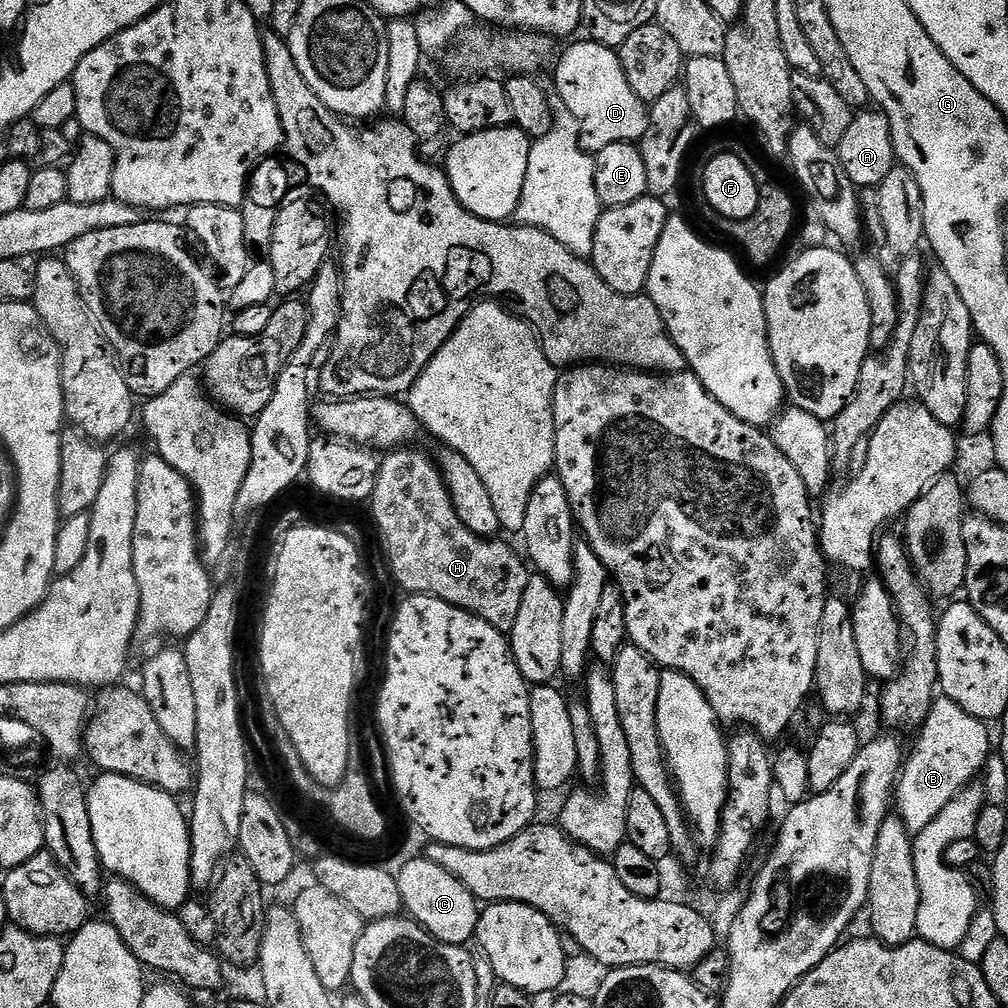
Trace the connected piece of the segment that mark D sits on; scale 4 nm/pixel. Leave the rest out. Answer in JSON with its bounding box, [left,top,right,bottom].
[556,38,649,154]

